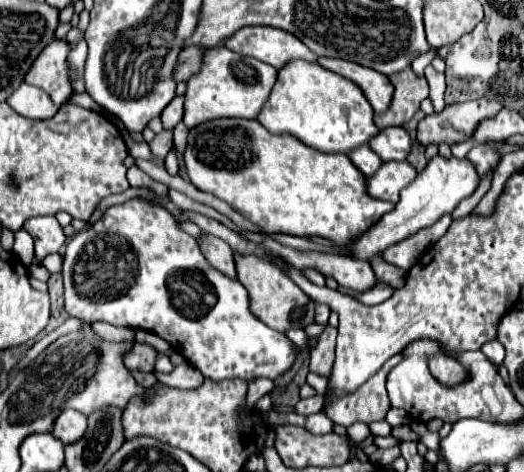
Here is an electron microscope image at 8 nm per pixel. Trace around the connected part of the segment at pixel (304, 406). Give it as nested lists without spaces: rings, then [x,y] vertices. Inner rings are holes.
[[[312,396],[312,398],[306,398],[306,400],[300,400],[296,404],[296,412],[298,414],[304,414],[304,416],[310,416],[310,414],[316,414],[324,408],[324,396]]]

